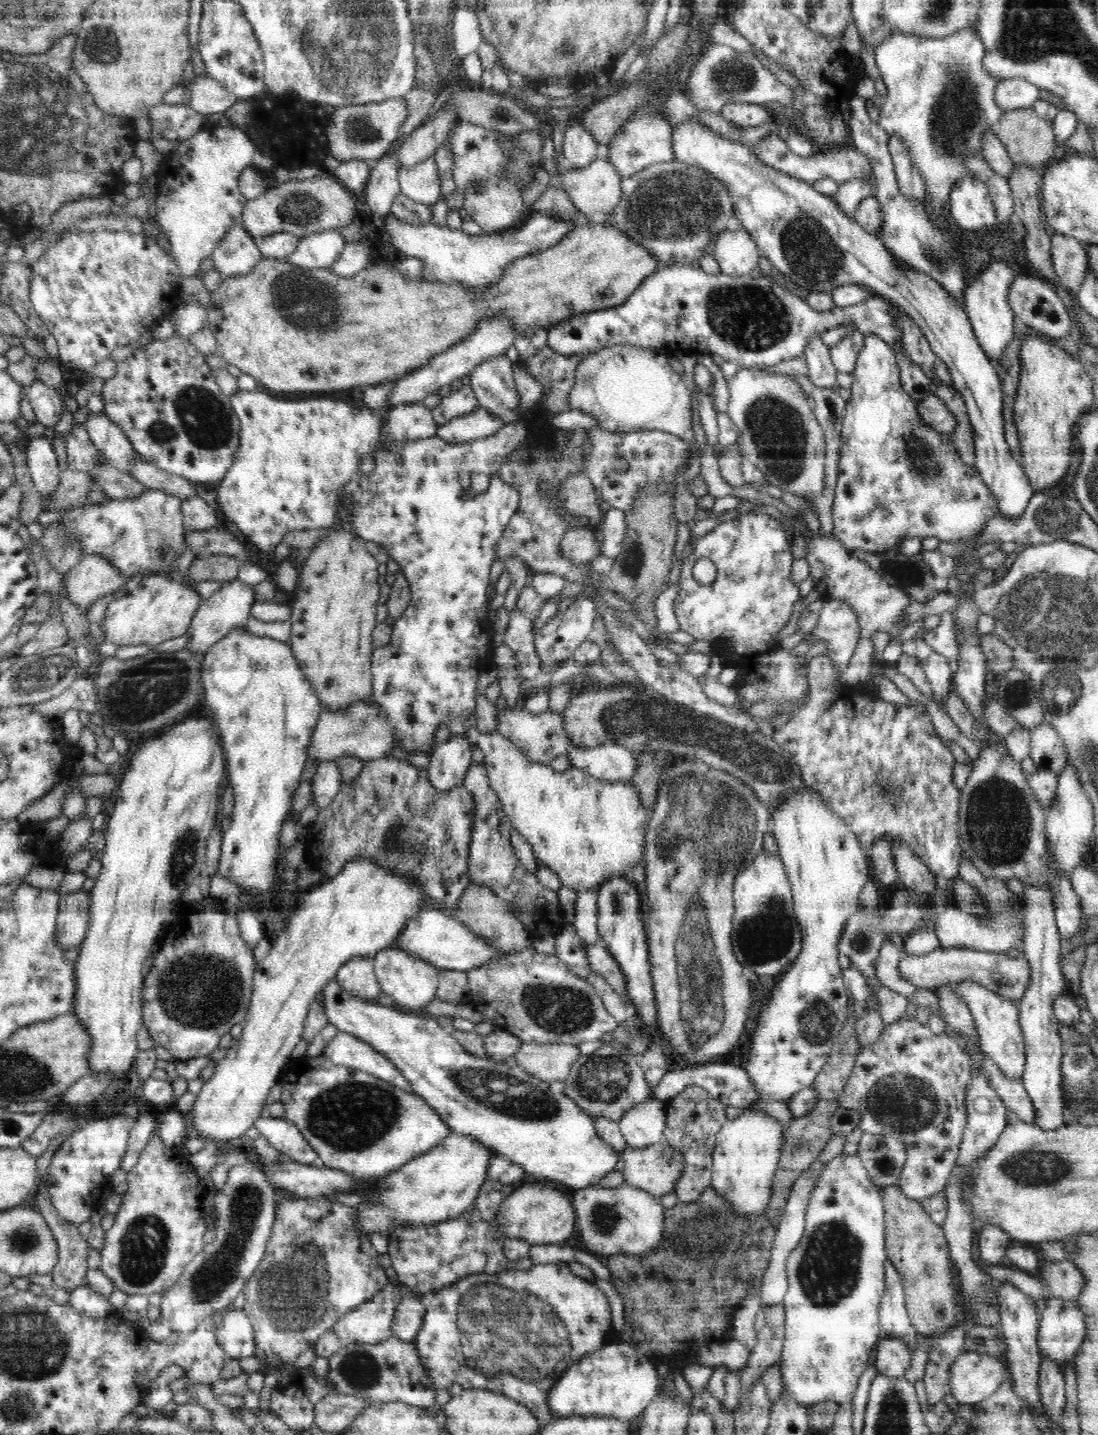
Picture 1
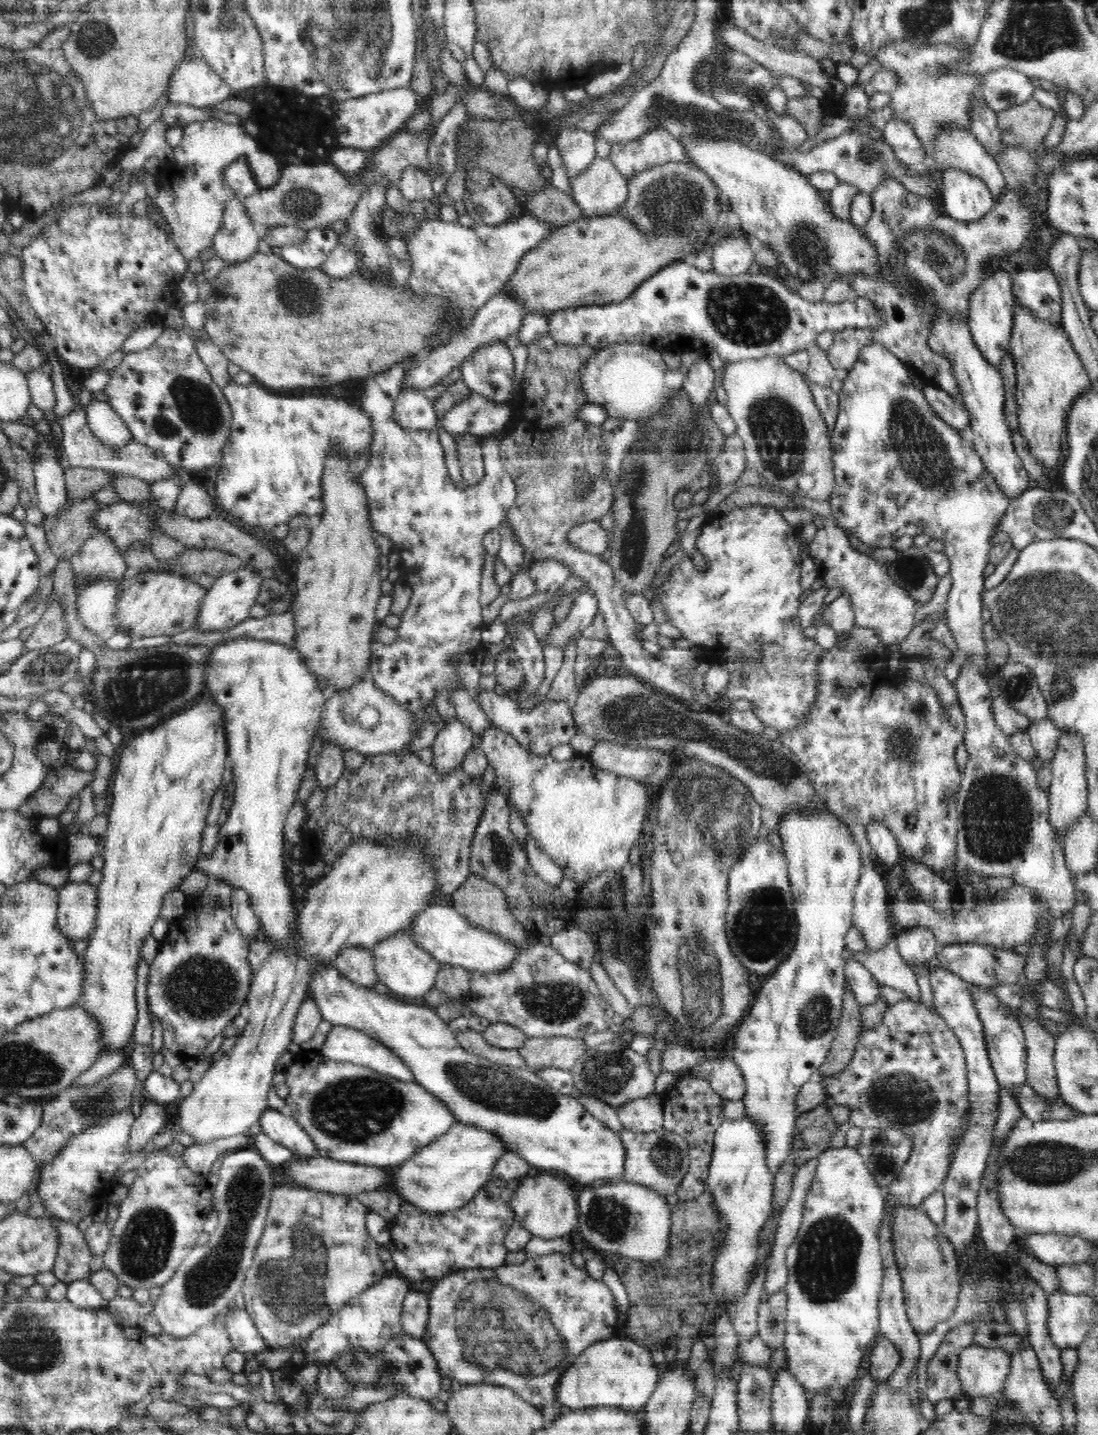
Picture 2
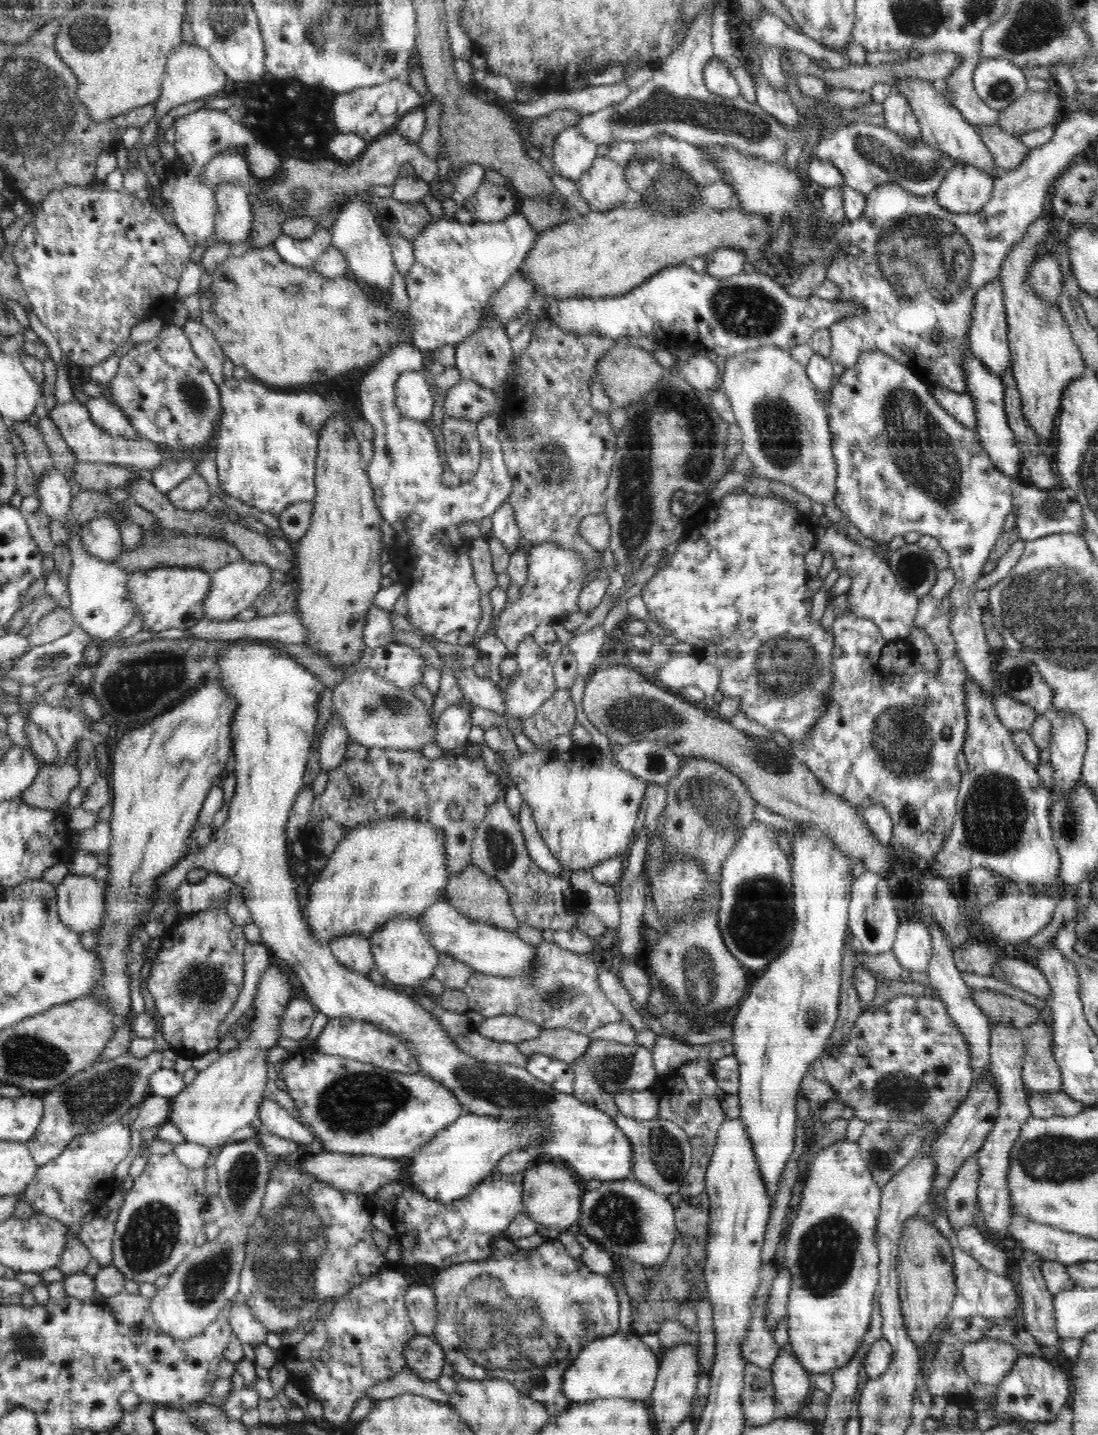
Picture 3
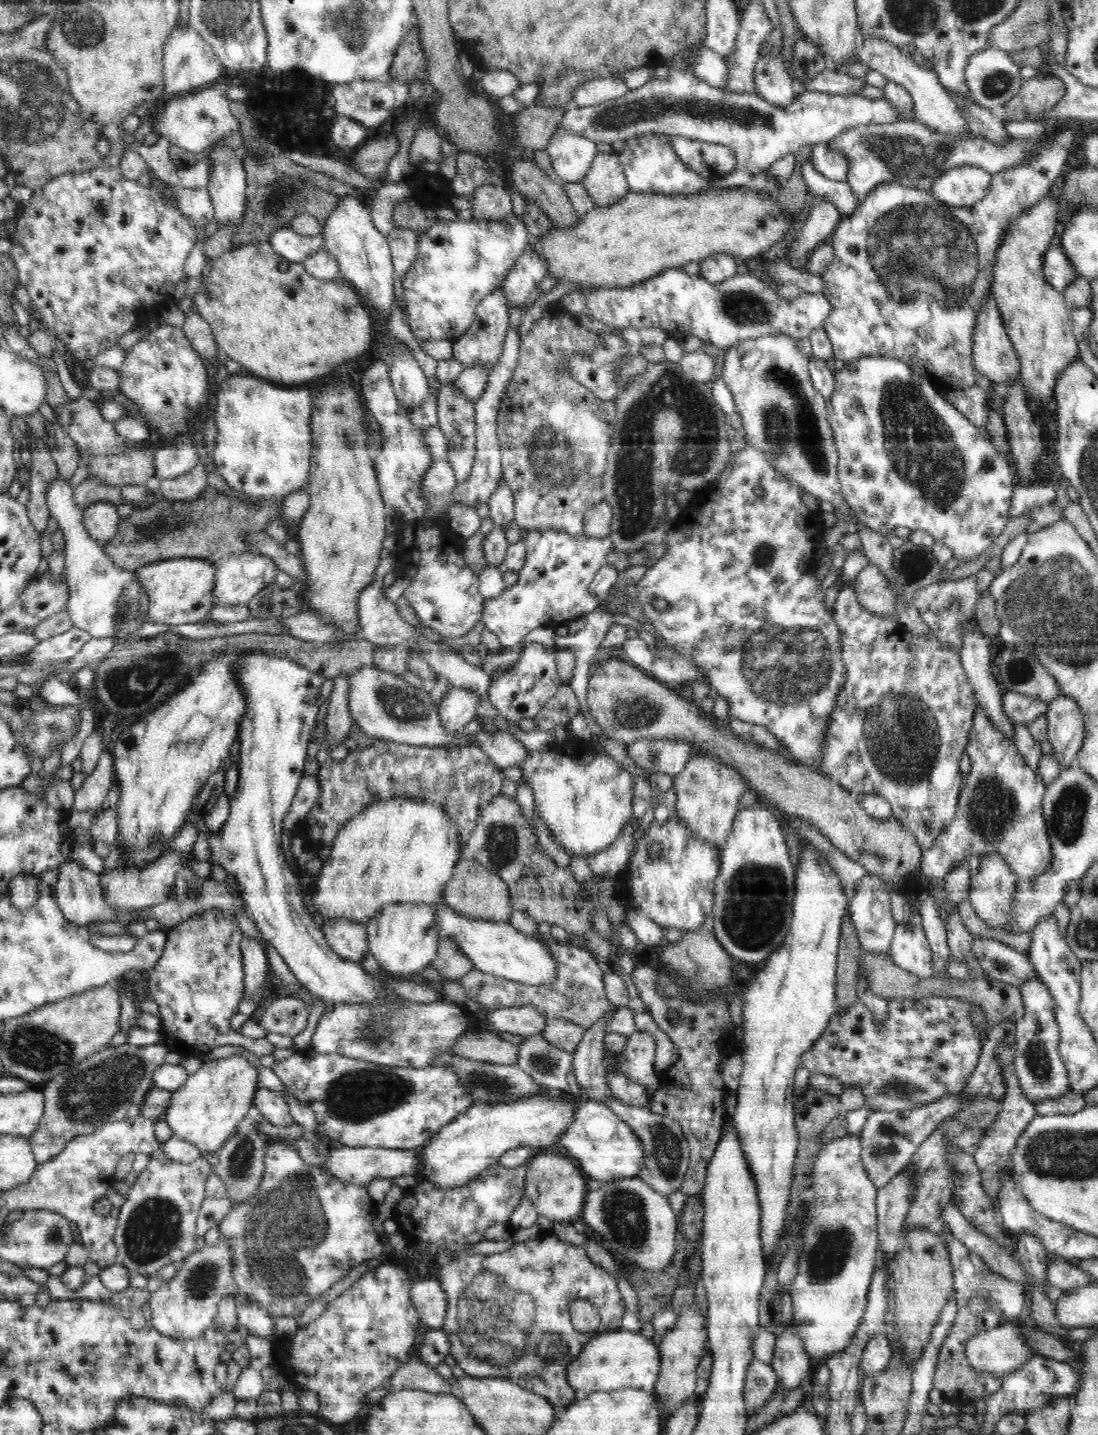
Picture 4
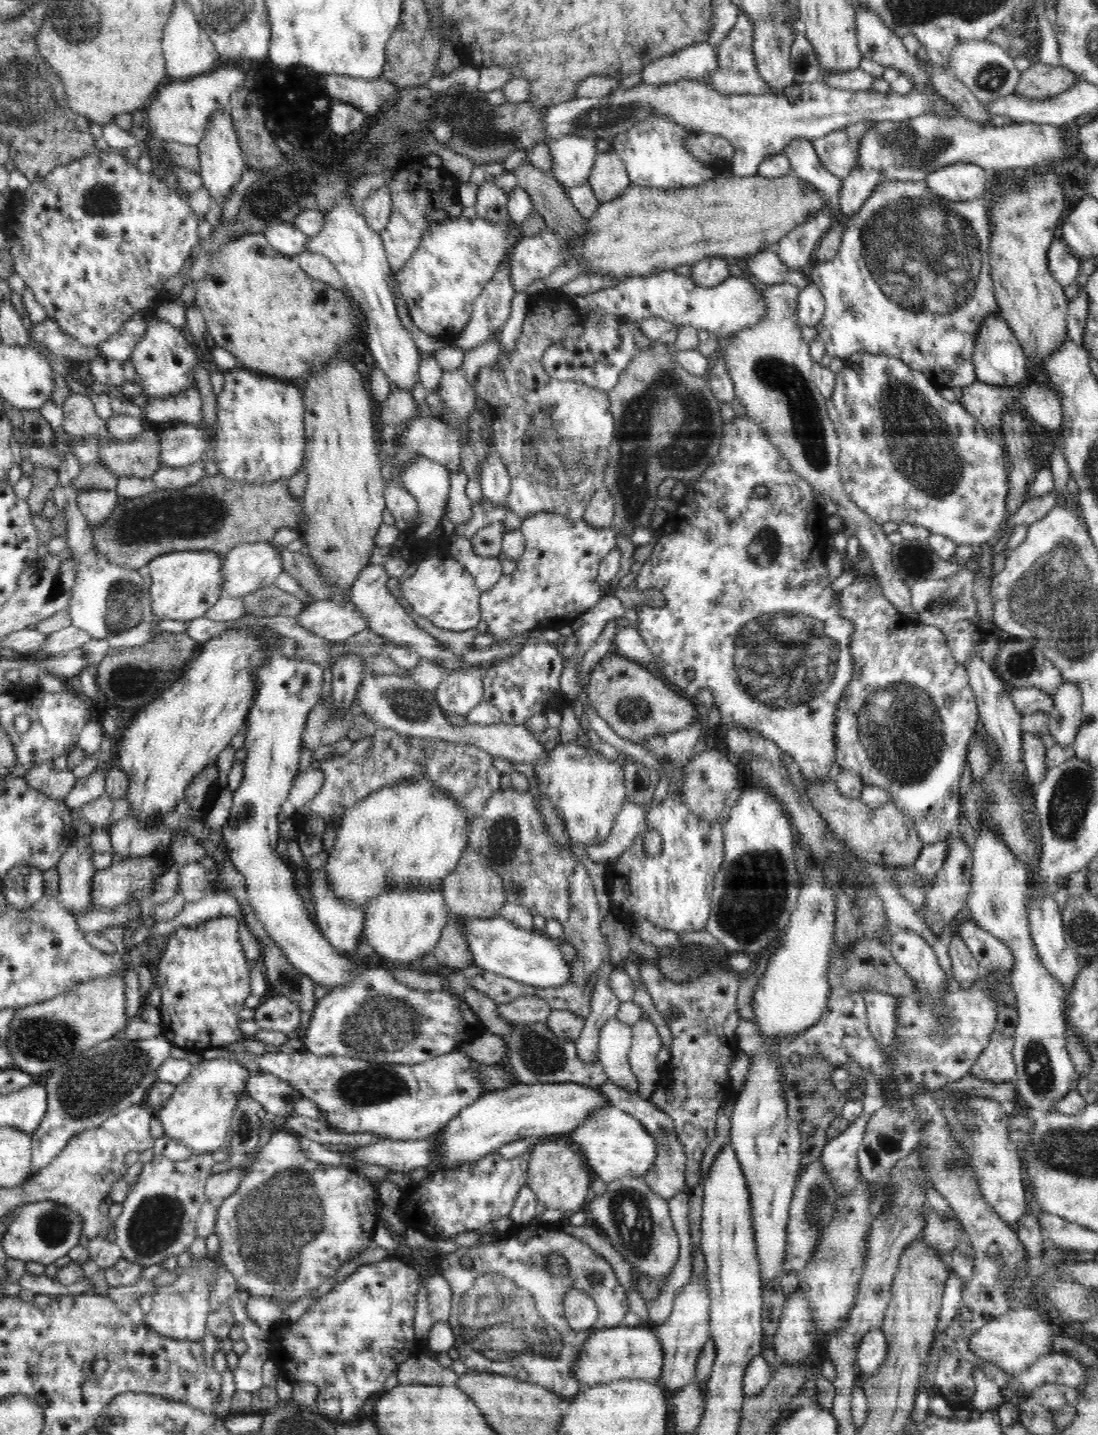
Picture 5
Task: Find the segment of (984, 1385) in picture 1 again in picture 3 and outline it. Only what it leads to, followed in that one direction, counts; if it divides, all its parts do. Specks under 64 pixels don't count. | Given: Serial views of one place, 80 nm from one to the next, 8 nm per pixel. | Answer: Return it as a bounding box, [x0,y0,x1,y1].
[961,1336,1019,1386]

